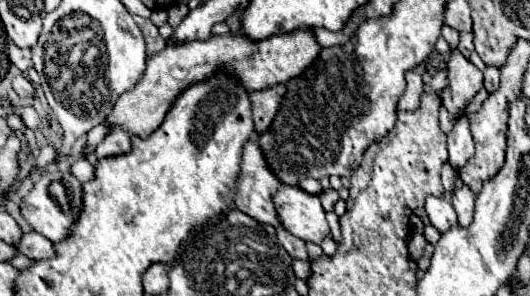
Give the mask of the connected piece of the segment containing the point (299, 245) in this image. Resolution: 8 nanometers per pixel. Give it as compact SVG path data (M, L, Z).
M278 229L278 241L282 243L282 247L290 253L290 257L296 257L296 259L302 259L306 261L308 259L308 253L306 253L306 243L294 235L290 235L288 231L284 229Z

